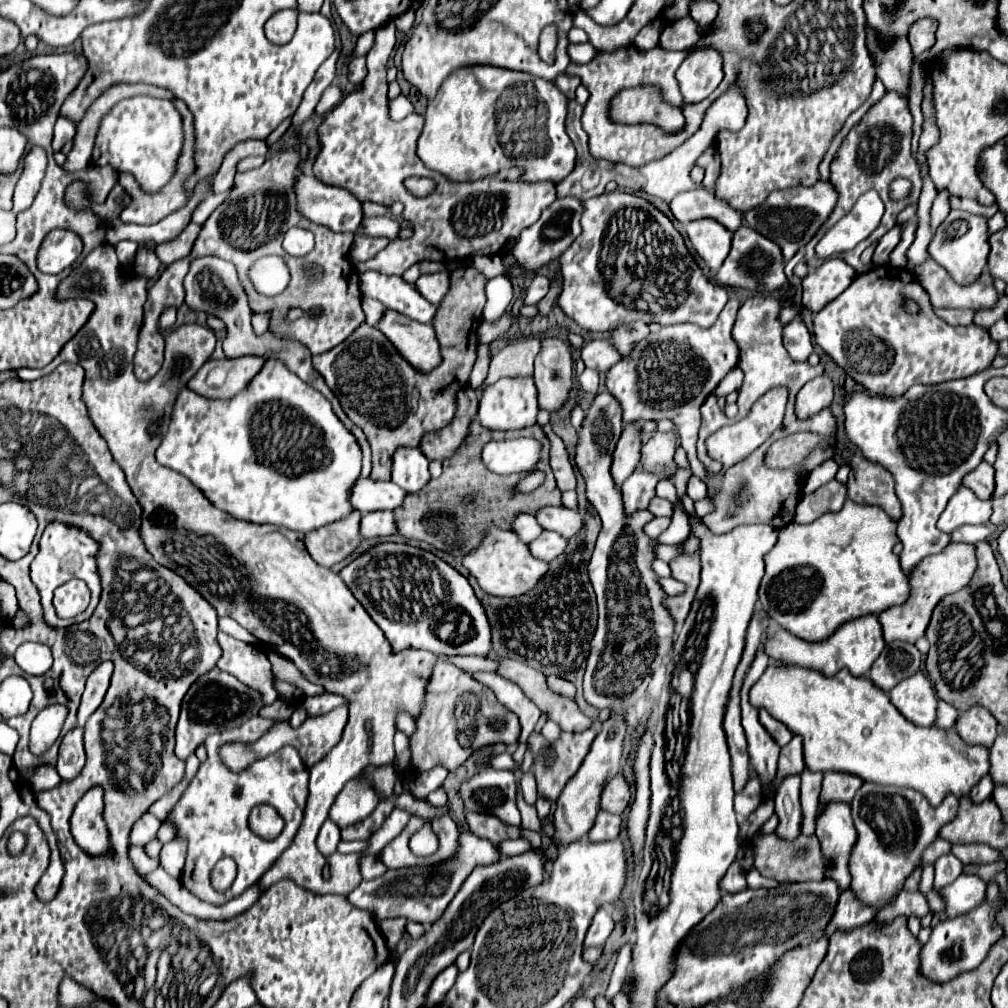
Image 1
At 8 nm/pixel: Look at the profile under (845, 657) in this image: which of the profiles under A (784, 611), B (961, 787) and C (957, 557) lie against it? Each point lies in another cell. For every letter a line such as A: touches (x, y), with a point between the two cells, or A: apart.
A: touches (828, 636)
B: touches (823, 673)
C: touches (881, 628)

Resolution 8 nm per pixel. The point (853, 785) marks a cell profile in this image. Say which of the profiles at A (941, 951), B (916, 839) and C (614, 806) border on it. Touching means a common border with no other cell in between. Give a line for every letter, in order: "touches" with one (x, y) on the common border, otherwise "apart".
A: apart
B: touches (856, 792)
C: apart

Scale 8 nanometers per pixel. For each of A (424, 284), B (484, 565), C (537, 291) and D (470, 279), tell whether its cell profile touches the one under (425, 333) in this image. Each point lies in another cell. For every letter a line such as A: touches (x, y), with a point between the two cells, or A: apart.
A: apart
B: apart
C: apart
D: touches (407, 360)

